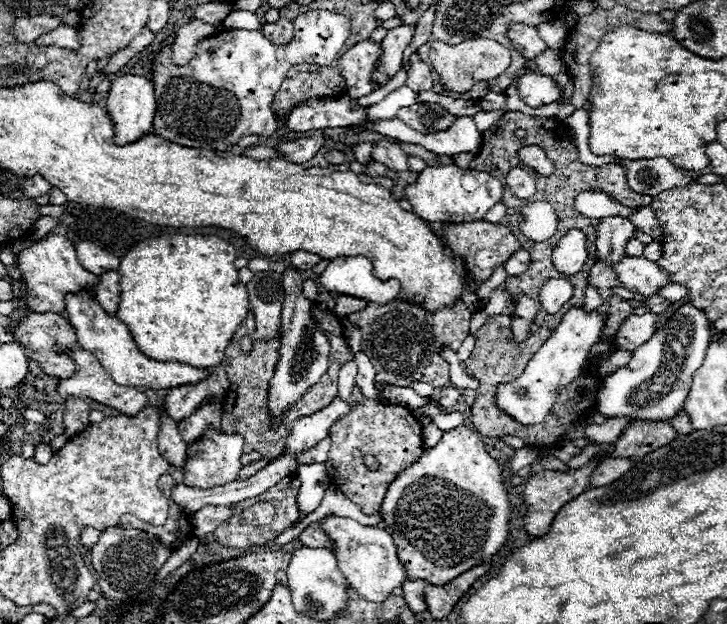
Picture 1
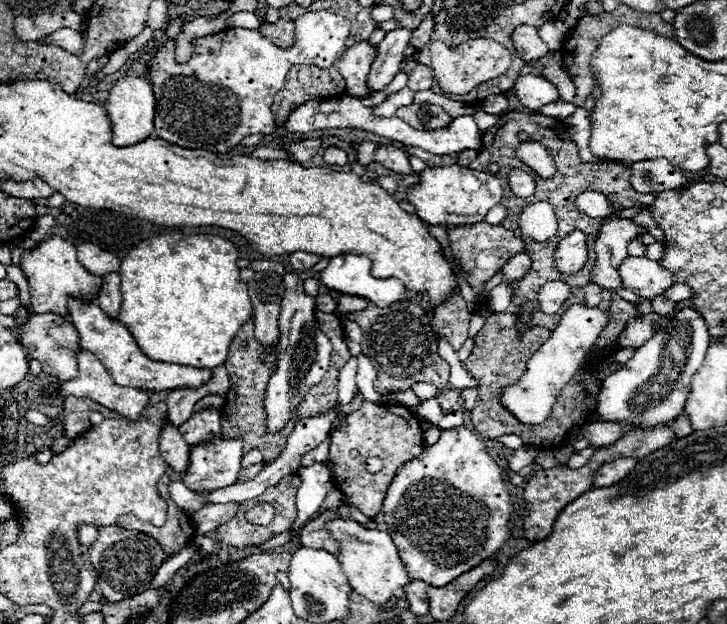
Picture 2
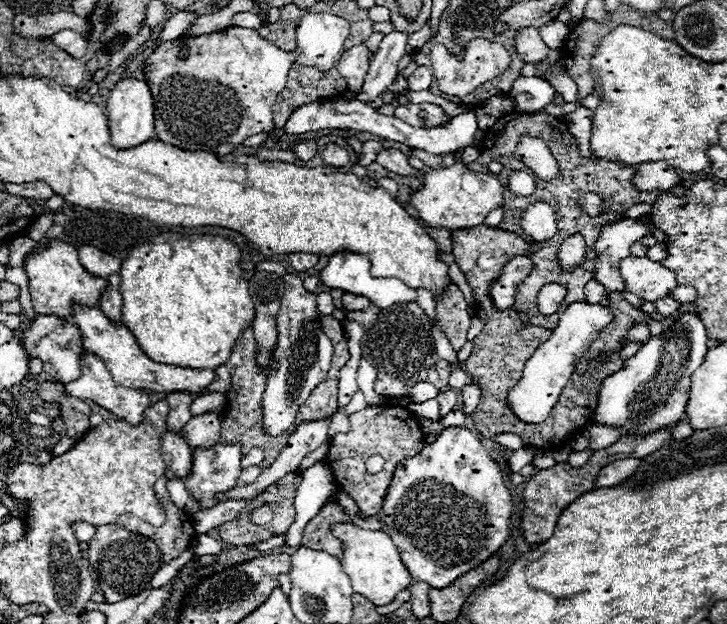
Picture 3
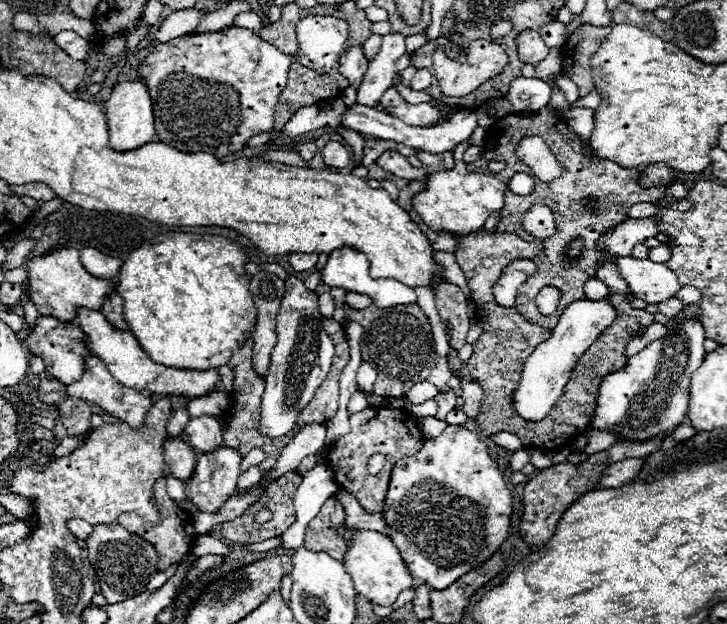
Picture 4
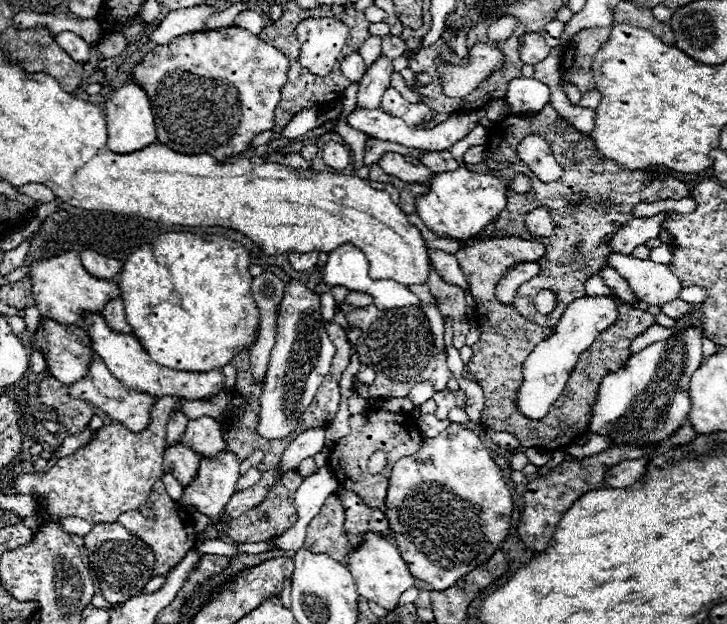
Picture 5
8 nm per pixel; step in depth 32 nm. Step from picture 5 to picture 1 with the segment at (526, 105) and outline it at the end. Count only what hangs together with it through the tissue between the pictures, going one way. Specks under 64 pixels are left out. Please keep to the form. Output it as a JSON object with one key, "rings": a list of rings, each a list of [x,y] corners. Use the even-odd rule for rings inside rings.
{"rings":[[[528,72],[516,80],[516,86],[518,86],[522,102],[532,106],[532,108],[546,106],[546,104],[562,100],[560,84],[552,76]]]}

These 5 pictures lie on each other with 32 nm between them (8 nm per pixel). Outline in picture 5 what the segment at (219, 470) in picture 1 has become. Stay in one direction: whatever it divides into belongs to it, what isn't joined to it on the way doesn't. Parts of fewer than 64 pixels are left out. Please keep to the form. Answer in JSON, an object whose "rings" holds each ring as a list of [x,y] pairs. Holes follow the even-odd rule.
{"rings":[[[222,450],[216,458],[200,456],[196,478],[184,488],[184,504],[194,504],[198,512],[218,518],[230,496],[236,492],[240,460],[234,452]]]}

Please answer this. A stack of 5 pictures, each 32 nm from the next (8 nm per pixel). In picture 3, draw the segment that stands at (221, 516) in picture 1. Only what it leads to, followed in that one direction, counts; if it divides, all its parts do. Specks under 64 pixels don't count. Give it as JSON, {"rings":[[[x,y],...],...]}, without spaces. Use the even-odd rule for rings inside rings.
{"rings":[[[244,500],[242,502],[222,502],[216,504],[212,508],[202,508],[198,514],[192,514],[192,526],[196,534],[206,534],[214,528],[218,528],[222,522],[228,522],[232,518],[236,518],[240,514],[240,510],[244,508]]]}

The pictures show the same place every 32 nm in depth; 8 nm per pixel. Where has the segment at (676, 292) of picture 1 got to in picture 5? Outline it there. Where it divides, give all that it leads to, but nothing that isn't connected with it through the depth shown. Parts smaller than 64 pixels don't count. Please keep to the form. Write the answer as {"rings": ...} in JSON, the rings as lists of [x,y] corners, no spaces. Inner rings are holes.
{"rings":[[[686,286],[686,288],[682,288],[678,298],[688,302],[688,304],[698,304],[698,302],[702,302],[706,298],[706,292],[702,288],[698,288],[698,286]]]}

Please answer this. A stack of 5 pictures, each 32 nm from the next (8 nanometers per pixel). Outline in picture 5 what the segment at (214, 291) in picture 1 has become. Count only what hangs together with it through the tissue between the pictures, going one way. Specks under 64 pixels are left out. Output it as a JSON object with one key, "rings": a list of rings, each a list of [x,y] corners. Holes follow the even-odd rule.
{"rings":[[[190,232],[162,234],[132,252],[120,272],[118,288],[124,300],[124,316],[150,358],[174,370],[208,372],[230,364],[234,354],[252,346],[258,328],[258,308],[250,292],[252,276],[248,264],[250,256],[238,242]]]}

